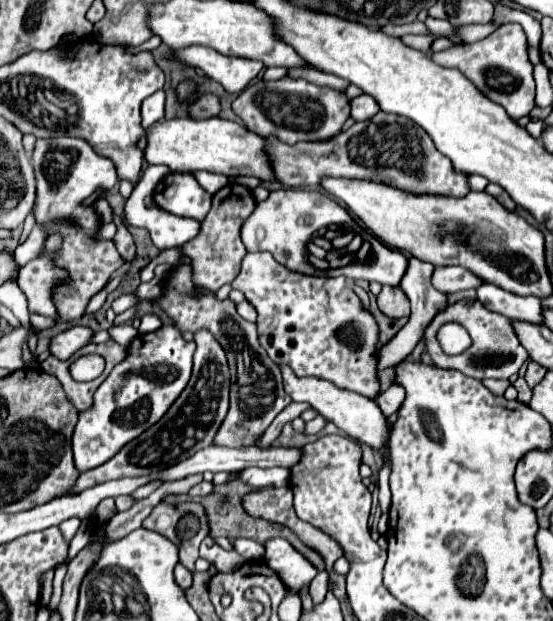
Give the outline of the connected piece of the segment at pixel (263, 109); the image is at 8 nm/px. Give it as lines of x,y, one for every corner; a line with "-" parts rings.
284,76
276,82
254,80
232,102
234,112
244,120
246,128
258,136
278,136
286,144
328,140
336,136
350,118
350,98
328,86
316,86
304,78

